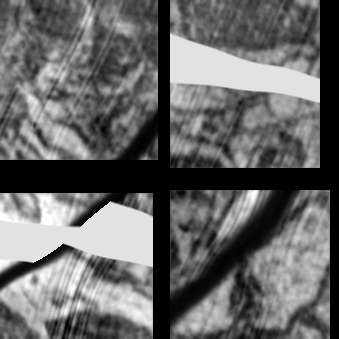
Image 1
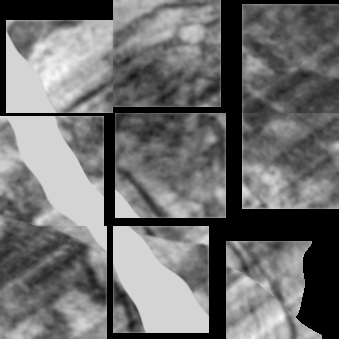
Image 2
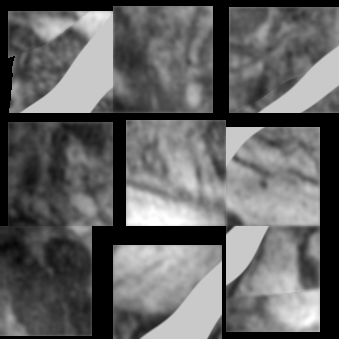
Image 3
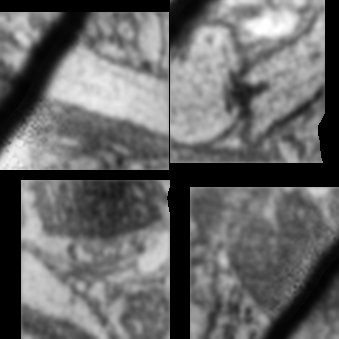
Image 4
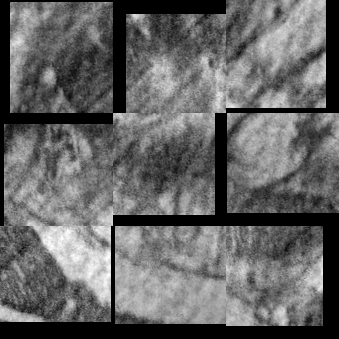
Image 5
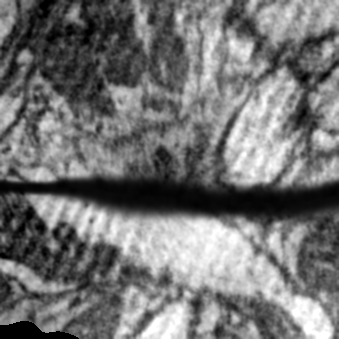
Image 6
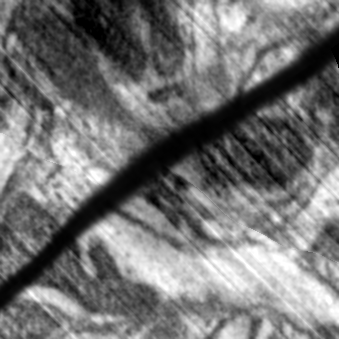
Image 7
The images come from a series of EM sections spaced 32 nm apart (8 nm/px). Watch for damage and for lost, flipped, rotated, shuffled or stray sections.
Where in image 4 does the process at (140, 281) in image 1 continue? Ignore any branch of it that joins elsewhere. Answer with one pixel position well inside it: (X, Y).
(145, 16)

